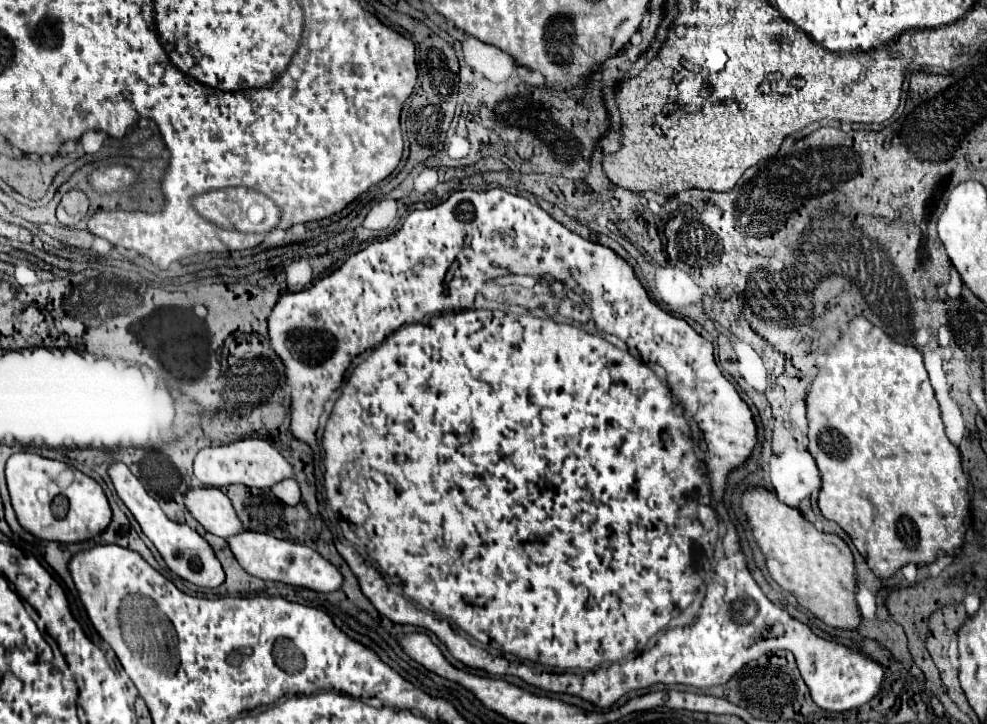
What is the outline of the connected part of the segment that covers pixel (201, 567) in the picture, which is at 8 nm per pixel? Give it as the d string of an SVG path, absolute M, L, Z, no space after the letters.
M115 461L109 465L109 477L115 485L115 491L119 495L119 499L127 505L127 509L131 511L131 515L135 517L135 521L141 525L141 531L151 539L151 543L157 547L157 551L161 553L163 561L167 563L167 567L181 579L199 585L199 587L219 587L225 581L225 573L221 563L217 561L217 557L213 555L213 549L209 547L209 543L197 533L193 531L189 525L179 525L167 519L167 515L161 511L159 503L145 491L145 487L139 483L139 479L129 471L129 467L121 461Z

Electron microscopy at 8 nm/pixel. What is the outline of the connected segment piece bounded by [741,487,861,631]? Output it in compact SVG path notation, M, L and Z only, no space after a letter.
M751 489L743 495L743 511L749 517L755 541L759 543L771 577L789 591L797 603L817 619L835 629L857 629L861 613L855 601L857 575L851 549L837 537L817 531L797 509L787 507L767 489Z

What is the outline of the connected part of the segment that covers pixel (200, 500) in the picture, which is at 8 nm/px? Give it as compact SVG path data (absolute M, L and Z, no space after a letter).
M215 487L187 489L185 507L195 517L195 521L199 521L205 527L207 533L225 539L243 531L243 525L237 519L229 497Z

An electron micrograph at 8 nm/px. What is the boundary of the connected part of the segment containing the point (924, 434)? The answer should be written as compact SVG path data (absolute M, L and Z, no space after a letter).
M855 317L849 323L849 331L841 335L841 339L835 343L835 349L831 349L825 357L825 363L821 365L811 391L807 395L807 419L809 419L809 453L813 455L819 471L821 471L821 493L819 493L819 509L825 519L835 521L853 541L853 545L859 549L859 553L865 551L867 565L877 577L891 577L895 575L903 565L913 563L913 565L931 565L937 559L939 551L945 551L947 555L955 555L963 543L965 543L965 533L967 525L965 521L971 517L971 497L969 497L969 479L961 467L961 455L959 449L949 441L943 429L941 421L941 411L939 403L935 399L933 387L929 383L927 371L923 367L923 355L911 347L911 345L901 345L893 341L889 335L885 335L879 327L869 323L865 317Z

